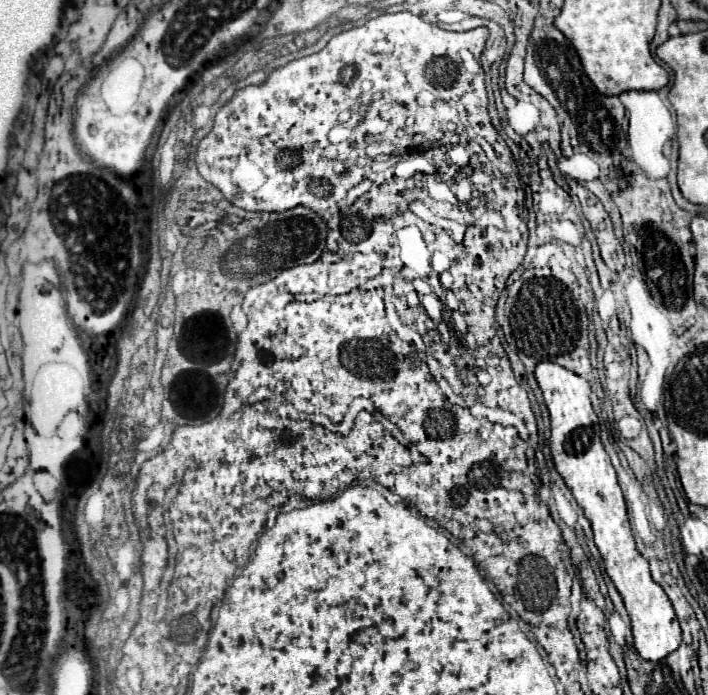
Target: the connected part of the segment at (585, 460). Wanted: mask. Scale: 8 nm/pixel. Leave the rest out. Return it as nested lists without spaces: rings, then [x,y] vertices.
[[[539,362],[535,368],[535,378],[543,390],[547,410],[551,414],[551,452],[553,462],[563,476],[565,484],[571,488],[577,504],[583,508],[587,520],[591,522],[595,534],[595,546],[601,552],[605,570],[613,580],[615,588],[623,596],[625,608],[631,618],[633,644],[641,658],[657,662],[679,648],[681,628],[667,598],[665,590],[653,582],[649,572],[649,562],[635,548],[631,534],[631,524],[625,510],[623,492],[617,484],[615,468],[601,444],[599,418],[591,406],[589,382],[553,362]]]

